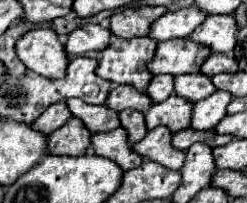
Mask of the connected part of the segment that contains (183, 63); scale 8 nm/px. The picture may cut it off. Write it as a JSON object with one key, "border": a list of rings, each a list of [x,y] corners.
{"border":[[[189,38],[169,40],[169,42],[157,44],[155,56],[149,60],[147,68],[153,76],[193,74],[193,72],[199,72],[207,56],[209,56],[209,48],[201,48],[199,44],[193,44]]]}

